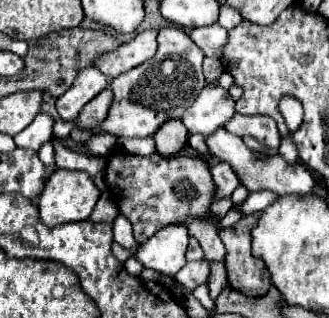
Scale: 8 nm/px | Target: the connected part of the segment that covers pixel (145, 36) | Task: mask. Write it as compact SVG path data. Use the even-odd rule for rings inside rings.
M156 29L150 31L142 31L138 33L134 39L130 39L128 43L122 43L118 49L114 49L112 53L102 55L96 61L96 67L108 77L108 81L112 81L116 75L148 61L154 57L156 53Z

